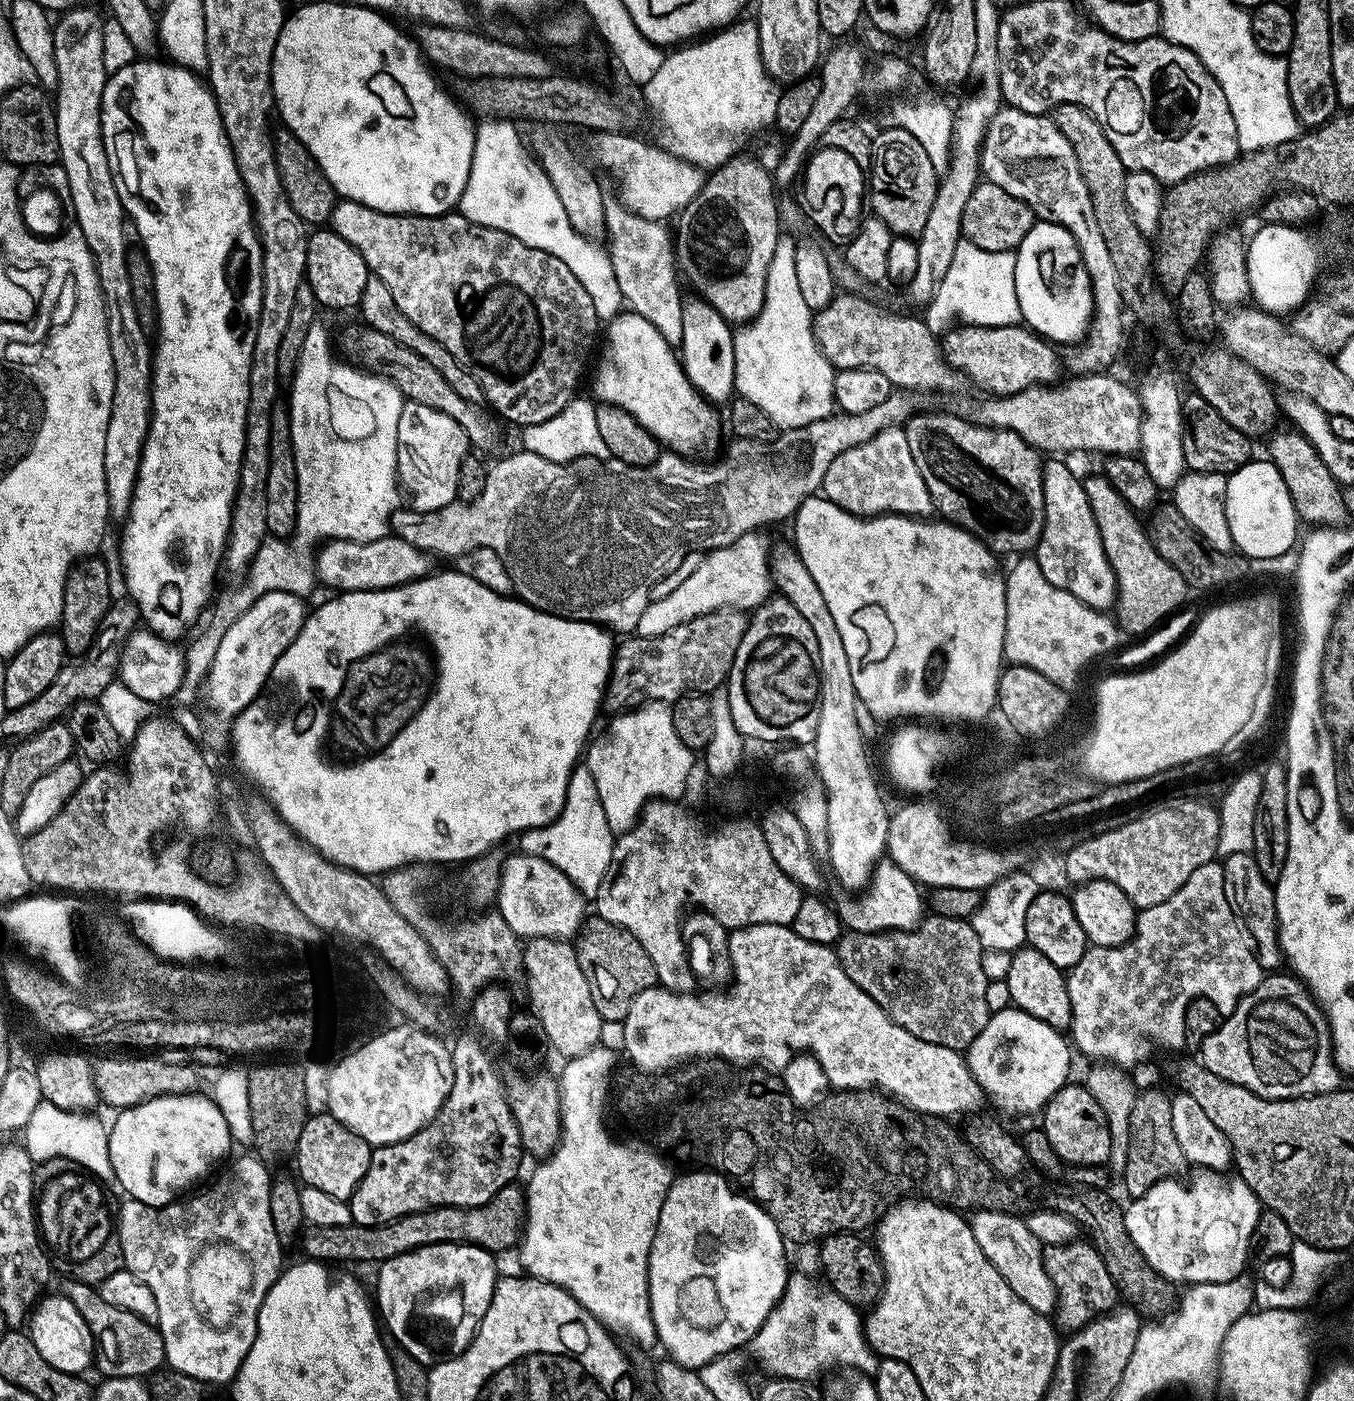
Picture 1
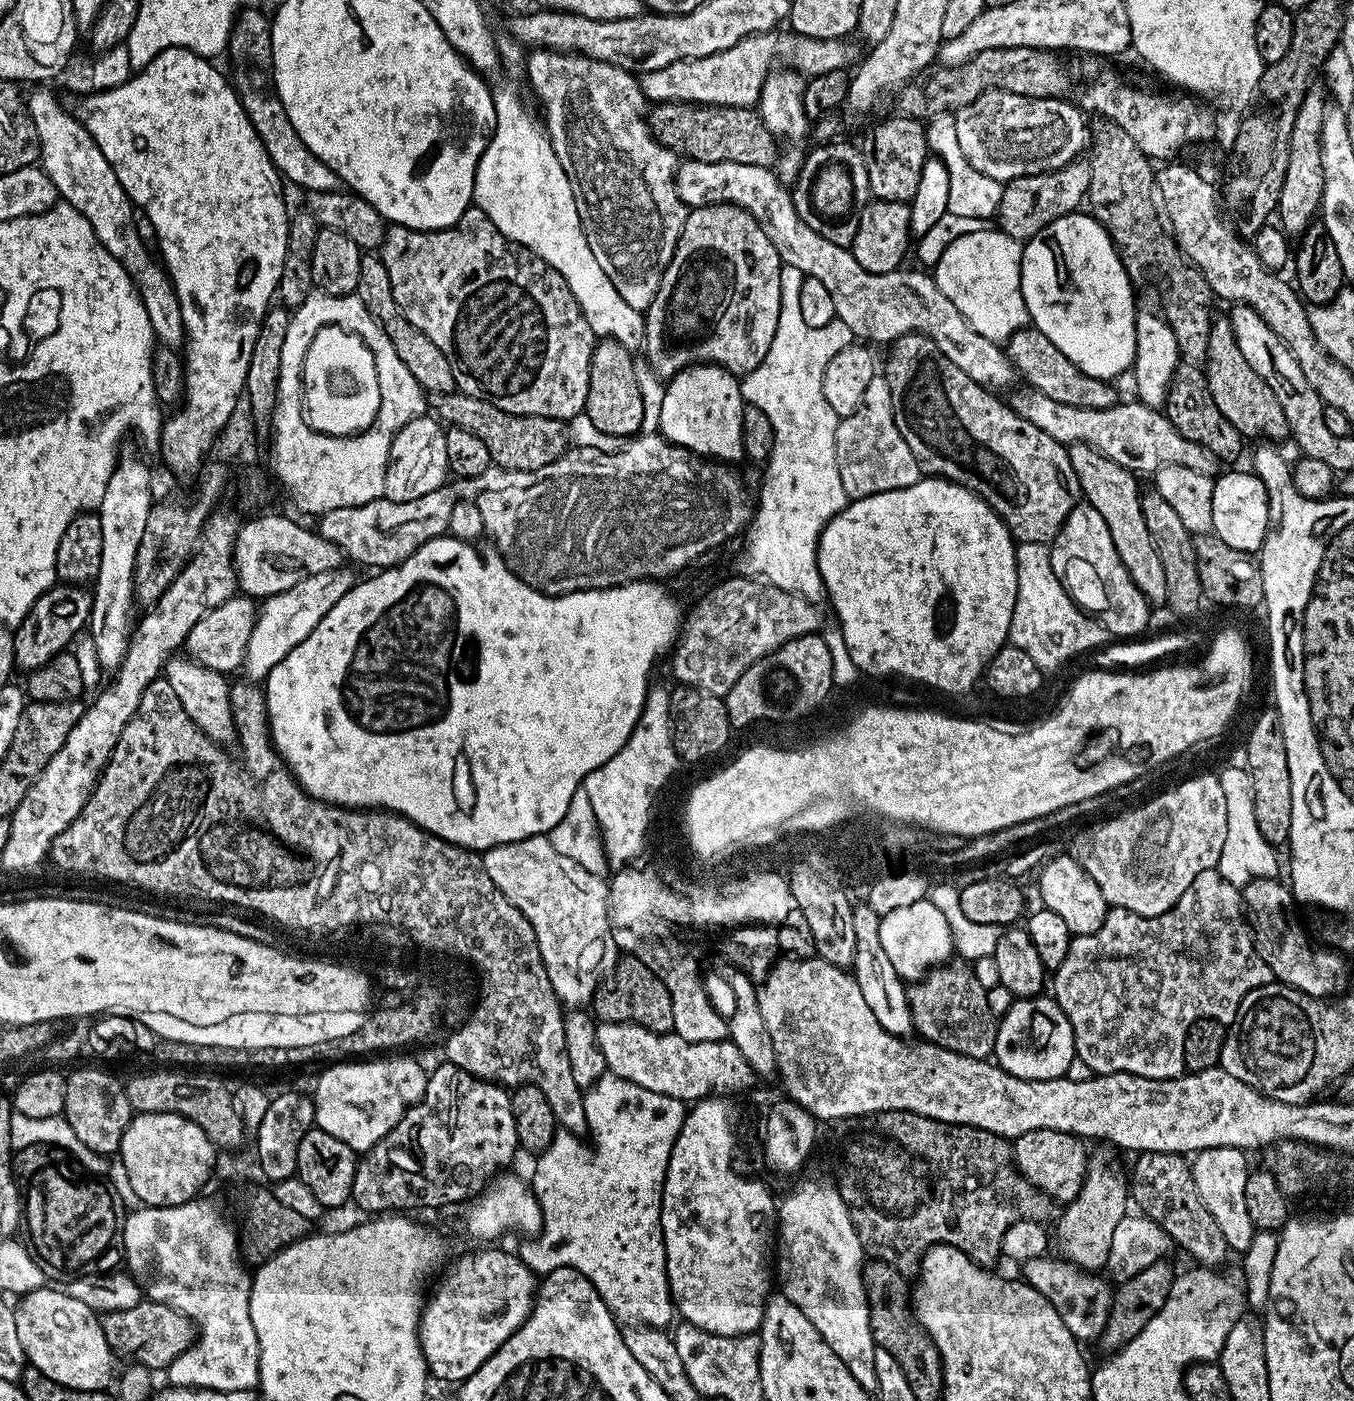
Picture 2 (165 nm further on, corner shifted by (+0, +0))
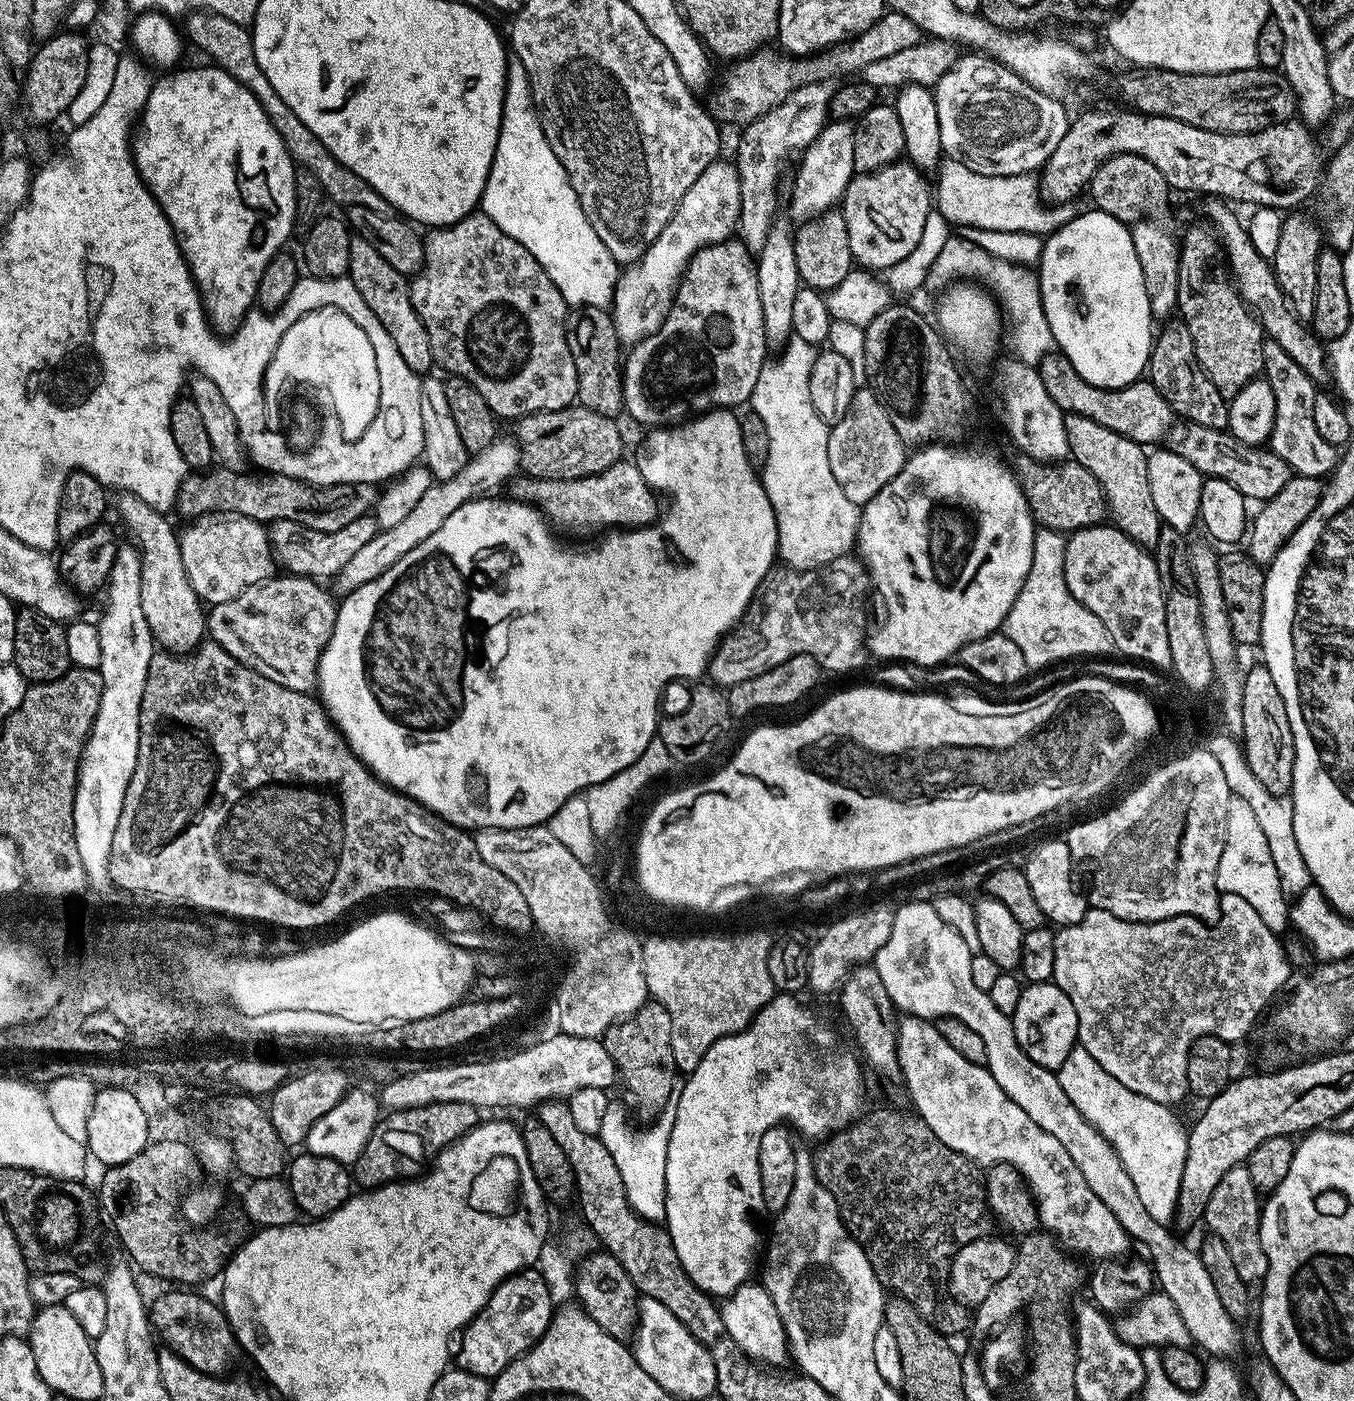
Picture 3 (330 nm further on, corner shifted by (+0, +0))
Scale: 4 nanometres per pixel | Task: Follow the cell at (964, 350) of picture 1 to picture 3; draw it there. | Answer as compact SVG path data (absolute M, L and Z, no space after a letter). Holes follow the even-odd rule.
M1053 350L1045 354L1038 365L1042 382L1054 402L1058 402L1061 410L1082 414L1082 418L1090 418L1093 422L1106 426L1106 430L1114 430L1126 438L1130 438L1141 446L1156 446L1167 437L1174 427L1174 413L1171 406L1158 394L1151 379L1141 378L1133 384L1121 388L1103 388L1094 386L1074 370L1074 366L1064 353ZM1152 444L1152 445L1148 445Z

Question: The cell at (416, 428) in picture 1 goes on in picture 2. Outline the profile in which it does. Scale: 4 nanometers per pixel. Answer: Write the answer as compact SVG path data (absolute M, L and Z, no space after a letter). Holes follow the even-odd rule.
M435 415L415 416L392 439L388 455L388 469L384 479L383 499L410 502L445 487L450 473L446 462L446 428Z

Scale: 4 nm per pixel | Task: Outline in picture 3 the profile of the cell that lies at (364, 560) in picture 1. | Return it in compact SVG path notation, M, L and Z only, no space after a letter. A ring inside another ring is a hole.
M213 514L199 517L195 522L189 524L192 525L185 532L179 533L182 566L186 566L190 586L194 586L198 598L205 605L211 606L222 602L230 602L230 598L238 598L238 594L245 588L260 584L263 580L270 580L277 575L278 565L272 554L269 529L257 520L251 520L245 516Z

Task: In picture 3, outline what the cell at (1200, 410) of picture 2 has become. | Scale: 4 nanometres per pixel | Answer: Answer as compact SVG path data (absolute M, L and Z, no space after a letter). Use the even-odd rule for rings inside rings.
M1172 318L1163 327L1165 328L1161 332L1159 329L1155 333L1146 369L1158 394L1166 398L1173 413L1181 421L1207 428L1227 429L1228 400L1202 370L1198 354L1194 350L1194 337L1190 334L1190 326L1186 326L1183 318Z

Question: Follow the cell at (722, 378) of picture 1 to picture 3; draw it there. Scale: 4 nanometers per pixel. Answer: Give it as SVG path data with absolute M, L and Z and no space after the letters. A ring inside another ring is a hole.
M714 408L710 412L701 412L693 415L679 424L663 428L653 428L647 435L648 449L644 452L644 460L642 459L644 480L657 493L663 494L665 492L666 495L672 496L672 501L669 502L668 509L665 512L663 509L657 519L644 525L644 527L609 531L607 534L599 537L601 540L597 548L563 548L552 537L554 535L553 529L539 508L515 498L507 498L508 500L492 500L496 498L468 500L462 506L458 506L458 510L454 510L454 514L450 514L450 518L446 518L446 522L442 522L442 526L438 526L438 530L434 530L434 534L430 534L430 538L426 538L426 542L418 542L418 546L414 546L414 550L410 550L410 554L398 558L398 562L394 562L394 566L390 566L390 570L378 574L378 578L374 578L374 582L366 582L366 586L358 586L358 590L354 590L349 596L343 597L339 601L334 630L330 634L328 645L324 647L324 652L320 656L320 665L316 667L318 699L323 704L324 711L328 713L336 727L339 728L344 741L348 743L348 749L383 784L387 784L388 787L404 793L411 800L415 800L421 808L427 810L433 817L439 818L445 825L461 830L529 828L535 824L544 826L547 825L550 817L558 810L558 806L562 806L562 802L566 802L571 796L577 795L581 790L591 788L593 784L606 782L606 778L618 774L618 770L626 770L626 766L630 766L635 762L642 754L642 750L646 750L646 746L650 746L650 742L657 735L658 715L656 716L656 707L660 704L660 691L671 680L693 679L692 681L695 681L707 673L708 662L711 660L713 652L716 651L716 647L740 623L740 619L744 617L744 611L751 604L758 586L764 581L769 570L777 563L778 526L774 518L774 506L770 506L770 498L764 489L763 479L758 475L757 469L750 466L750 462L746 458L746 449L742 446L740 416L735 411L726 408Z

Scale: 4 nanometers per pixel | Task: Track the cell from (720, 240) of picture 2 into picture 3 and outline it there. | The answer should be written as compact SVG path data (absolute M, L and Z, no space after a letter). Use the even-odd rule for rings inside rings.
M729 238L720 244L710 244L705 248L699 248L692 255L692 259L688 261L688 266L684 270L684 277L680 279L680 284L676 288L676 302L673 304L668 317L662 322L662 326L658 326L658 330L654 334L644 336L637 344L631 345L623 357L624 412L627 415L632 415L638 423L645 424L645 429L651 430L679 424L689 414L710 412L714 408L732 410L737 407L735 404L747 405L754 394L754 386L758 386L758 374L762 374L769 356L770 347L766 338L766 329L763 325L762 301L758 290L756 260L753 253L749 252L747 246L736 238Z

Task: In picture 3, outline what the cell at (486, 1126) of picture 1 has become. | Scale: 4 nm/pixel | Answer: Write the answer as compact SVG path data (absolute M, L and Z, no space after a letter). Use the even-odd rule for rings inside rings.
M438 1102L430 1106L407 1108L401 1112L389 1111L377 1120L376 1129L370 1134L362 1154L354 1165L354 1180L361 1189L380 1188L384 1184L394 1184L397 1180L410 1180L425 1171L443 1148L460 1140L478 1123L478 1109L466 1102Z

